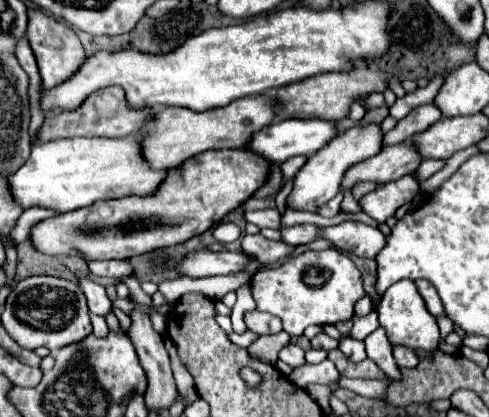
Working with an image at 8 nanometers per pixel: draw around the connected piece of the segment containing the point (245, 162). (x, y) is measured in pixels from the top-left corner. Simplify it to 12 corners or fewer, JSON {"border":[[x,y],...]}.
{"border":[[210,150],[152,196],[100,200],[32,228],[50,256],[132,258],[240,208],[266,158]]}

